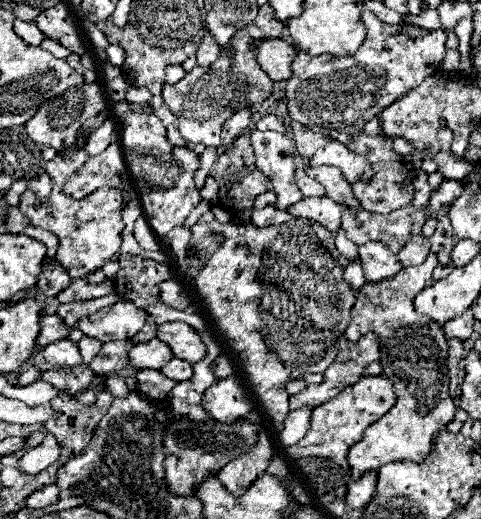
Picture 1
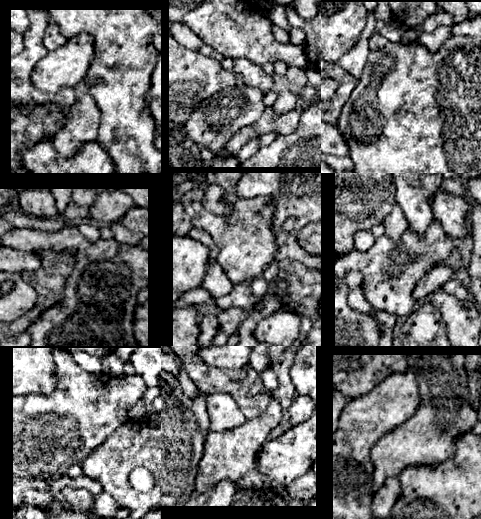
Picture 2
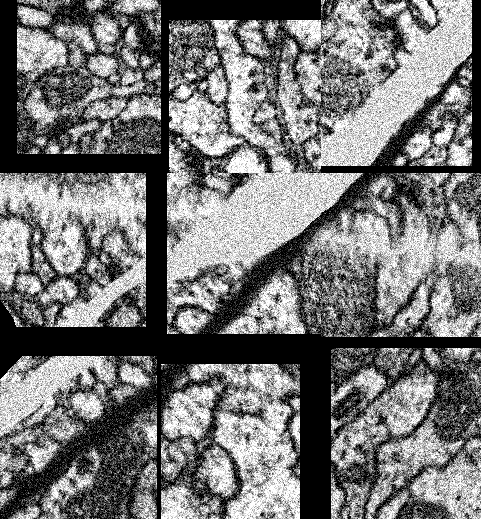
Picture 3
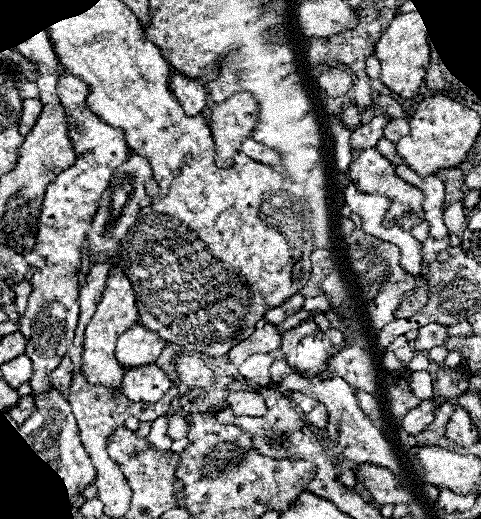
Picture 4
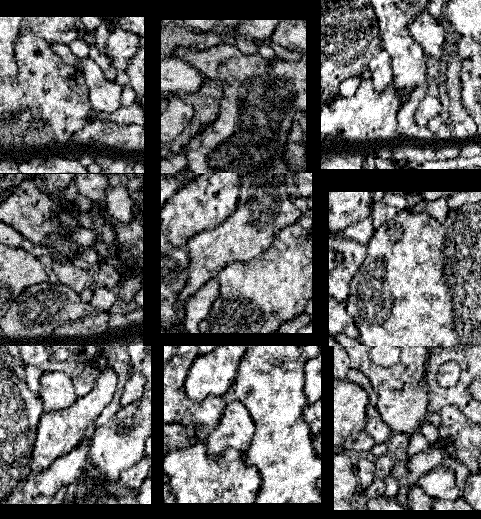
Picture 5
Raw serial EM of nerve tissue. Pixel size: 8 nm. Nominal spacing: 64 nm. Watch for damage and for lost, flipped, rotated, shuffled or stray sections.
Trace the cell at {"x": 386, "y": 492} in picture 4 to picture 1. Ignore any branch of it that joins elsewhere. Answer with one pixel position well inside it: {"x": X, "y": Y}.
{"x": 275, "y": 56}

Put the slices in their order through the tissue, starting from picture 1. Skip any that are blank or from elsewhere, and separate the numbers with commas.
1, 2, 5, 3, 4

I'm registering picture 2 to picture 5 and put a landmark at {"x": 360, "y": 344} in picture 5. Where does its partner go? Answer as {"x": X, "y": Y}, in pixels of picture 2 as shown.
{"x": 352, "y": 166}

